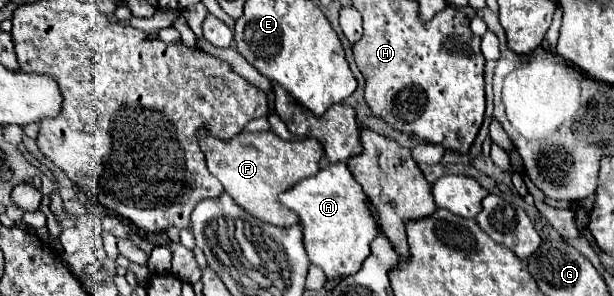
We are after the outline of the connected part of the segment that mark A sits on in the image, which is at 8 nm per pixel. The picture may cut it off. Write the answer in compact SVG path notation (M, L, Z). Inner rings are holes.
M347 163L325 165L317 175L303 179L295 187L291 187L289 191L281 193L279 199L299 215L299 219L301 219L299 223L303 225L303 231L305 231L303 243L305 243L305 251L309 255L309 261L313 265L321 267L329 279L353 275L361 269L363 261L371 255L371 241L379 235L379 223L377 223L373 207L367 203L367 195L363 193L359 183L353 179Z

